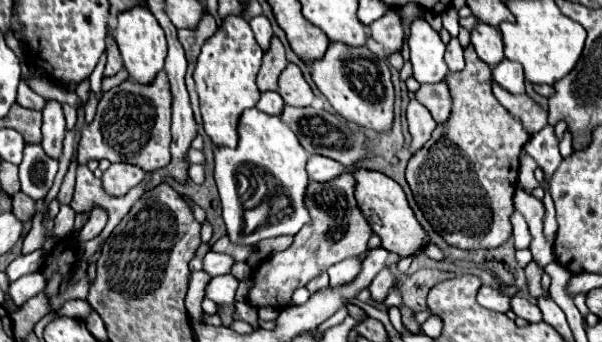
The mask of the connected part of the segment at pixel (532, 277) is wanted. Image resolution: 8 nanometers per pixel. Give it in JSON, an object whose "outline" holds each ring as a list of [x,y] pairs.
{"outline":[[[532,260],[525,268],[525,275],[527,277],[527,285],[529,294],[533,296],[533,298],[539,298],[545,290],[541,288],[541,276],[543,276],[543,268],[536,264],[534,260]]]}

